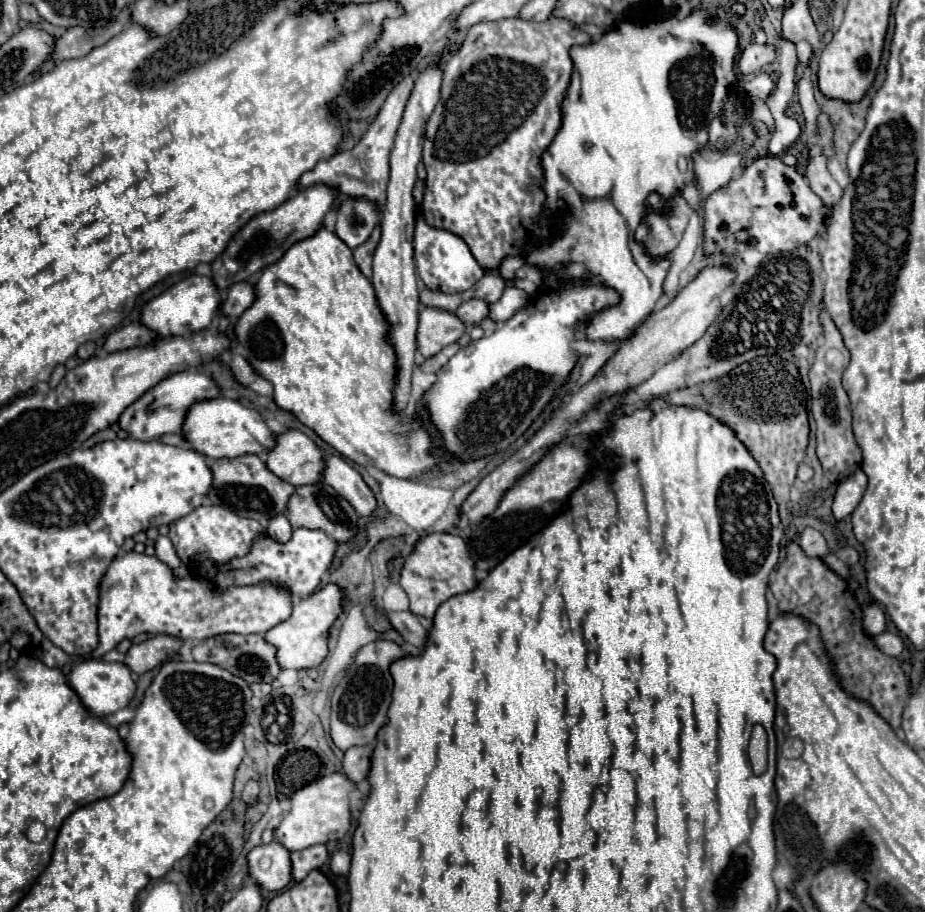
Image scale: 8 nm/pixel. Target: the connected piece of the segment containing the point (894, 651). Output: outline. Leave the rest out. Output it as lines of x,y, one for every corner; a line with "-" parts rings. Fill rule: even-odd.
884,632
872,638
876,642
876,646
888,654
888,656
900,656
900,652
904,650
904,640
900,634
892,634
892,632

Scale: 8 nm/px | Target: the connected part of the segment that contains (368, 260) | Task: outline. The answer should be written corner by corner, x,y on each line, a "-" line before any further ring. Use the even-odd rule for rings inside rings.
376,226
374,232
372,232
372,236
370,236
362,246
358,246
358,248
354,250
356,266
360,268
360,272
362,272
364,276
372,276
372,254
374,254
378,242
380,242
380,226

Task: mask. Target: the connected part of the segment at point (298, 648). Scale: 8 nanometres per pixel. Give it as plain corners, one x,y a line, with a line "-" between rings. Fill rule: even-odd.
326,584
326,586
322,586
322,590
310,594
308,598
296,600
292,604
290,618
276,624
274,628
270,628
266,632
264,640
276,648
276,660
278,660
280,668
294,668
294,670
316,668
326,658
328,628
332,626
332,622
338,618
340,610
342,610
340,600
342,600
340,588
336,584

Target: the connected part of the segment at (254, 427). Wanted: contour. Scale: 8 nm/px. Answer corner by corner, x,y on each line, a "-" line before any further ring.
224,396
208,398
204,402
194,402
188,408
188,414
184,418
182,434
194,452
210,460
236,458
242,454
262,454
264,456
274,446
274,434
266,428
262,416
256,410
246,408
242,402
230,400

